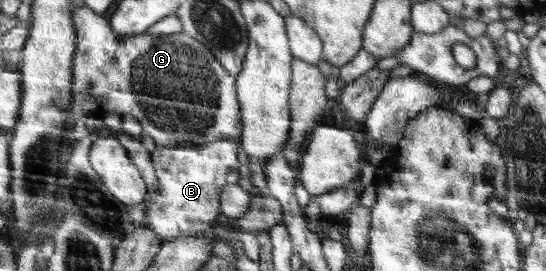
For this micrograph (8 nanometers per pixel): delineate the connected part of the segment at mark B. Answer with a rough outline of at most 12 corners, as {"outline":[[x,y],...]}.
{"outline":[[239,140],[158,147],[145,222],[162,243],[198,236],[238,182]]}

